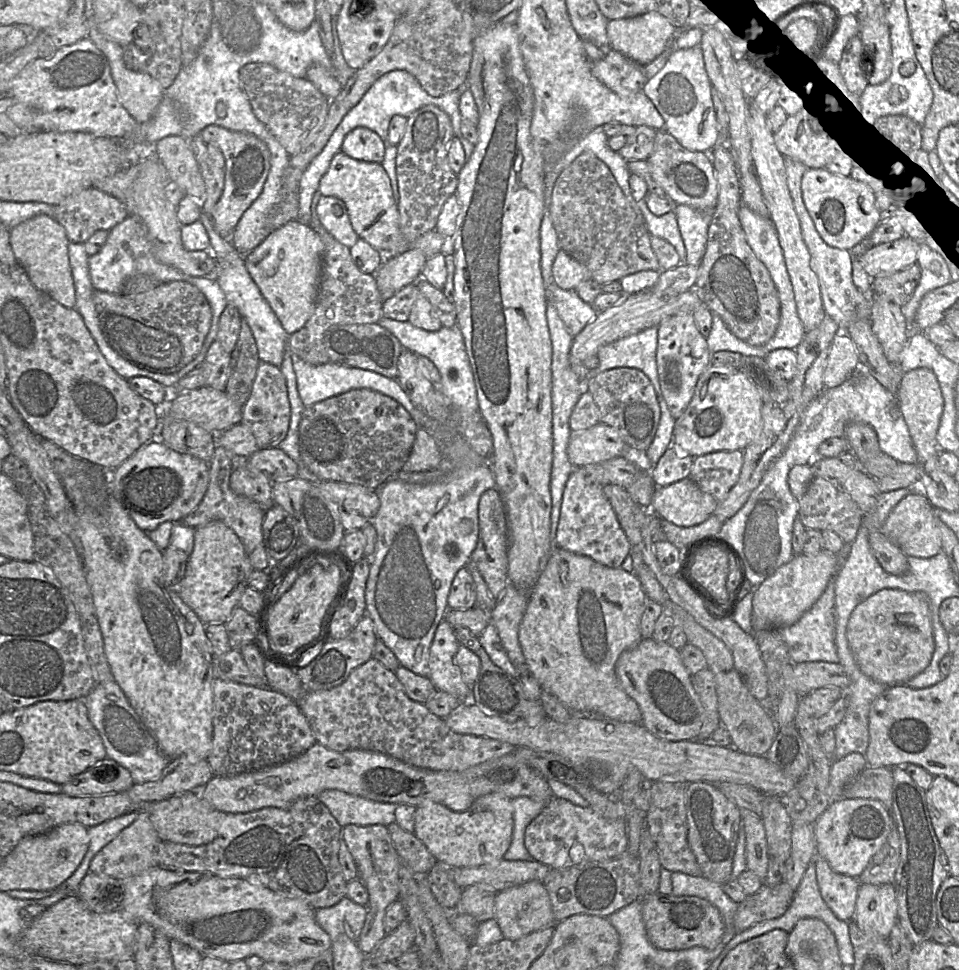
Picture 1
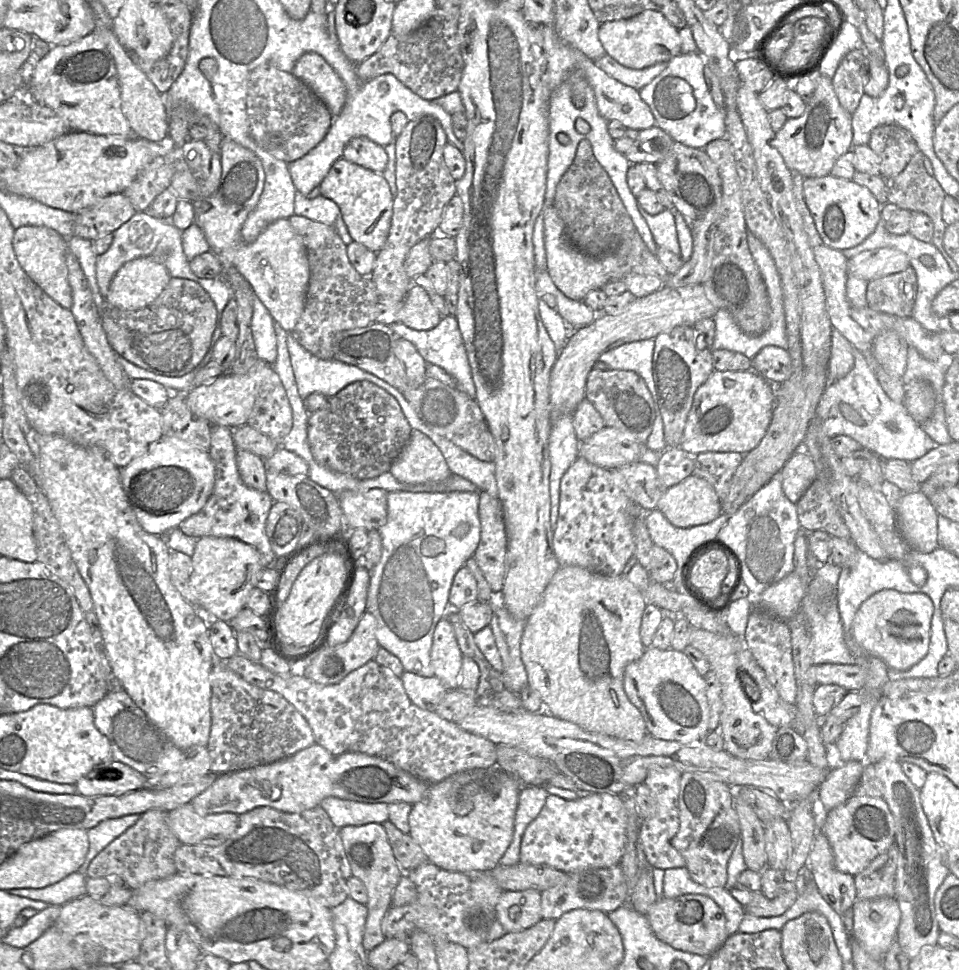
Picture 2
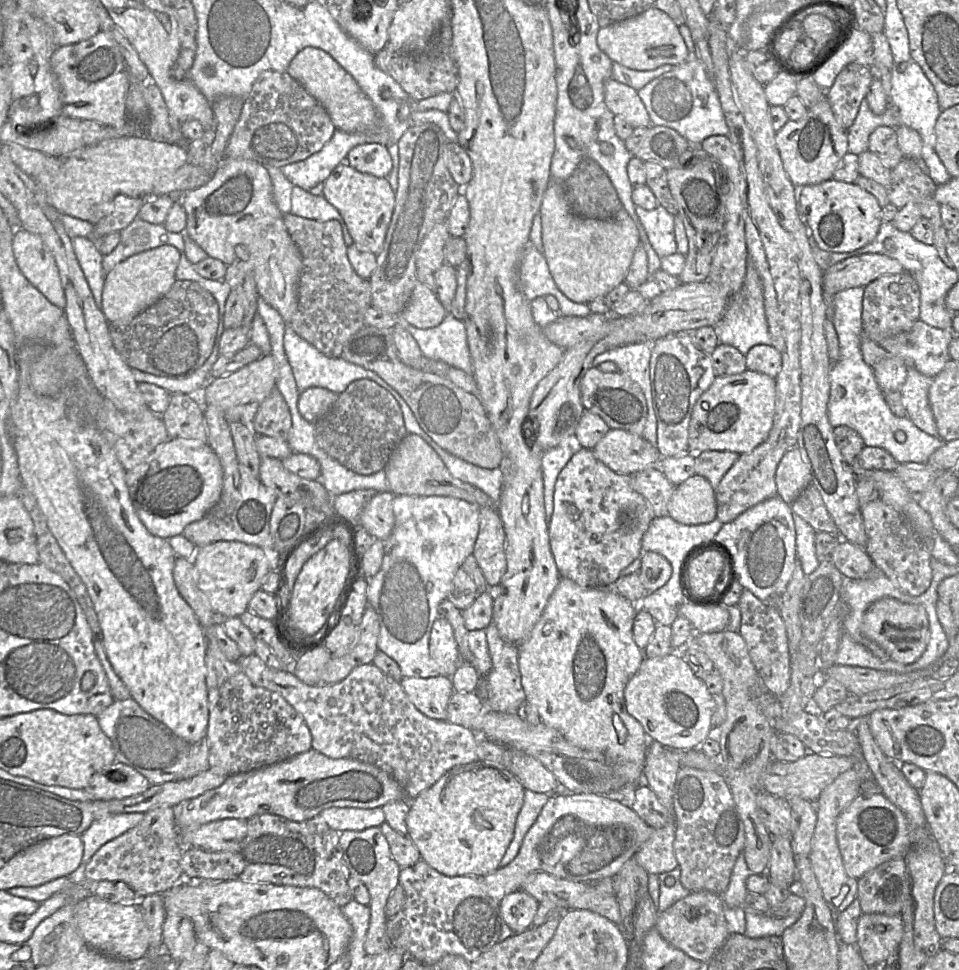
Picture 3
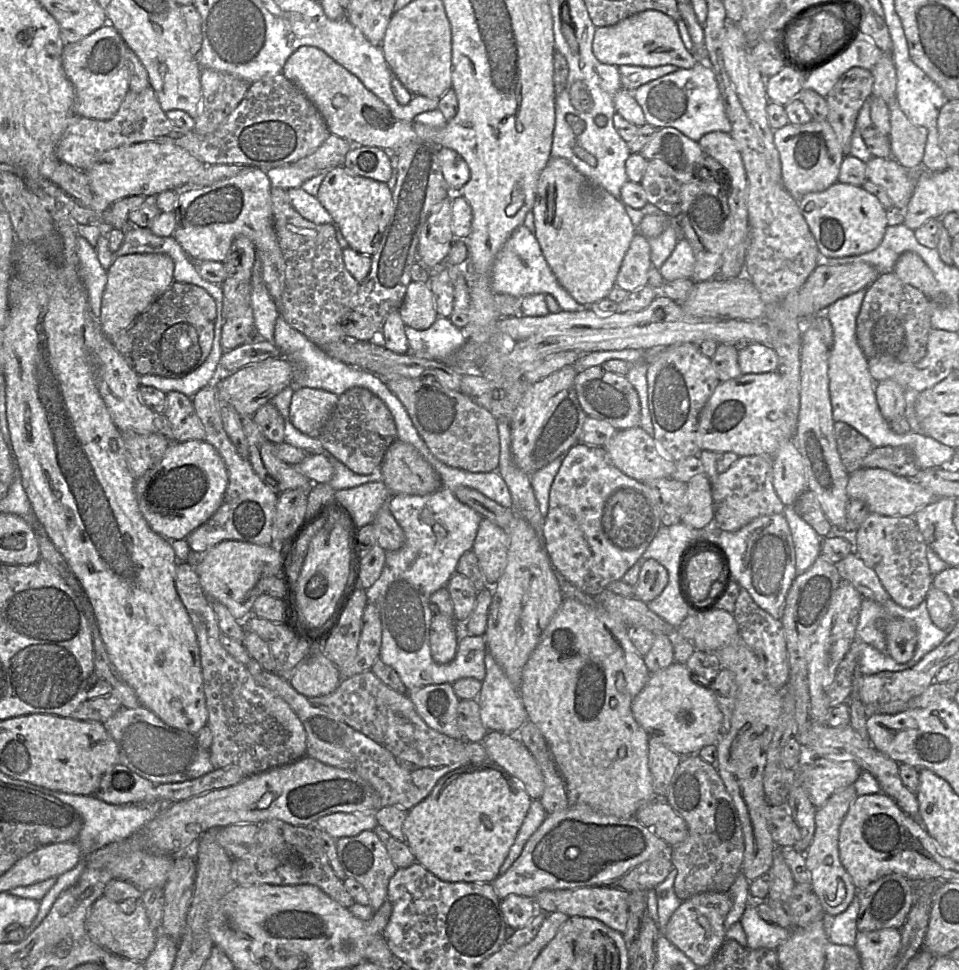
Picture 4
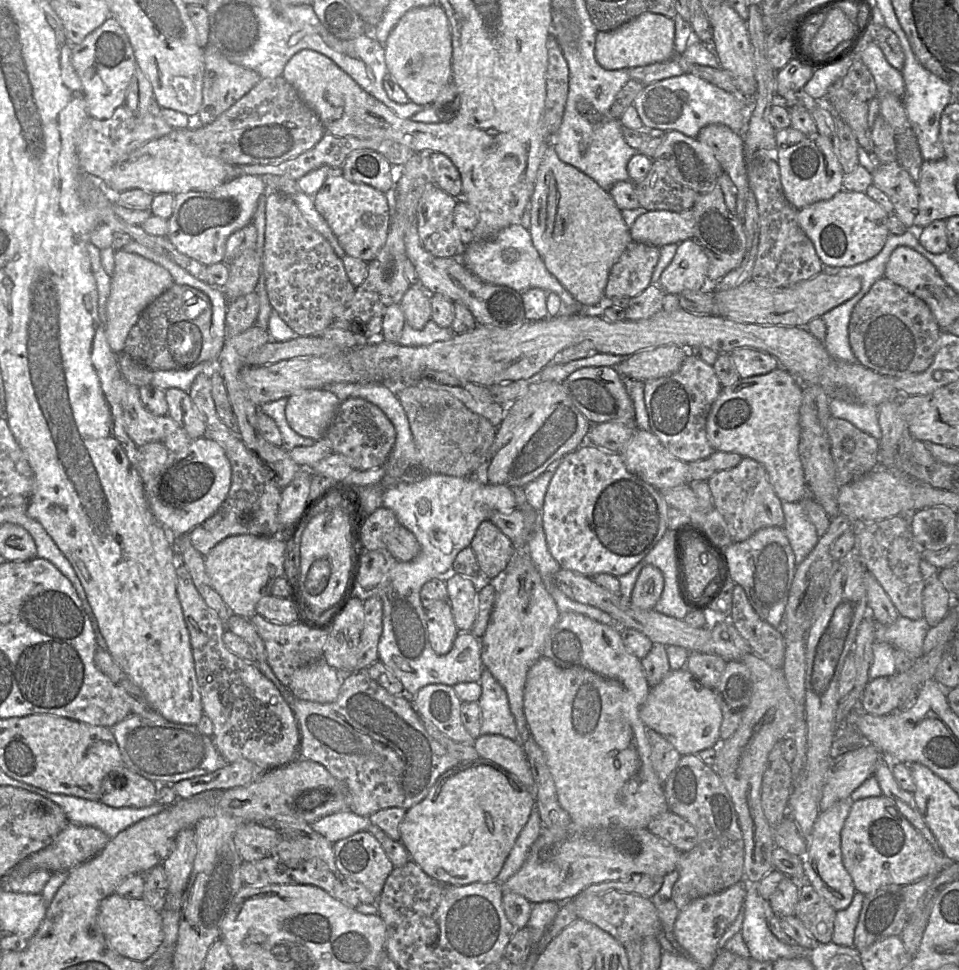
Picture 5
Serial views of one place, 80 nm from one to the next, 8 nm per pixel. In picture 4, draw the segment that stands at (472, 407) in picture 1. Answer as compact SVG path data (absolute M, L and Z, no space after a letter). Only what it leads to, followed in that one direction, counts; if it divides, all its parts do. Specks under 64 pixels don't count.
M441 316L425 330L405 325L405 334L410 352L418 357L434 360L445 360L467 339L465 330L457 328L450 317Z

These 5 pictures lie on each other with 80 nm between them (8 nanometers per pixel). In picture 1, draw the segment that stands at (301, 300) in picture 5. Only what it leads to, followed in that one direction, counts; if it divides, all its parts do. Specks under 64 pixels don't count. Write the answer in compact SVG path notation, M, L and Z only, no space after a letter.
M320 225L313 229L323 243L321 270L315 310L306 324L289 336L288 349L312 365L328 363L324 334L332 325L377 323L382 315L382 298L374 274L361 272L352 260L350 249L338 242Z

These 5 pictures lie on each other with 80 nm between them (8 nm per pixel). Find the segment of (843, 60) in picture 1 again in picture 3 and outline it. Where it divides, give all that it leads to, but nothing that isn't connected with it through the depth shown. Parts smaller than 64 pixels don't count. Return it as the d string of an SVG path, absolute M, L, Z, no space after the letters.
M852 62L837 75L826 92L826 98L839 125L848 130L853 124L862 100L873 80L867 62Z

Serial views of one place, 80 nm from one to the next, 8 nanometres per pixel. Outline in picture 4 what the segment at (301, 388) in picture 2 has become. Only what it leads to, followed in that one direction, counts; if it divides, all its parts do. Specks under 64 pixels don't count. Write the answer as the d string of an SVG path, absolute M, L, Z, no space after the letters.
M281 316L275 322L274 343L282 352L283 357L292 365L294 386L322 389L334 393L337 396L355 387L369 390L380 398L389 409L396 426L397 440L413 445L428 463L429 457L434 457L413 425L402 402L380 377L331 358L320 347L292 328Z

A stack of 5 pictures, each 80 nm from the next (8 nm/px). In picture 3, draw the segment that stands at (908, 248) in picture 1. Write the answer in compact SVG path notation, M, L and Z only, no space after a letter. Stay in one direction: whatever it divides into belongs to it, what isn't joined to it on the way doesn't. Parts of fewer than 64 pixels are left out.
M869 253L847 258L823 272L825 299L826 295L834 297L845 289L865 287L881 275L903 271L898 260L885 254Z

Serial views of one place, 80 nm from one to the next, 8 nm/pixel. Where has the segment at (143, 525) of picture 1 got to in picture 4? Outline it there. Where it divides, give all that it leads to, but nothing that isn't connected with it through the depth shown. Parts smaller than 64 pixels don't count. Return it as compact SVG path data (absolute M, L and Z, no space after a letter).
M189 440L185 442L170 442L164 456L150 468L142 477L136 479L135 493L137 497L138 506L144 519L147 521L150 528L169 541L186 539L188 535L196 528L206 523L221 506L226 490L228 487L228 470L225 462L216 448L205 440Z

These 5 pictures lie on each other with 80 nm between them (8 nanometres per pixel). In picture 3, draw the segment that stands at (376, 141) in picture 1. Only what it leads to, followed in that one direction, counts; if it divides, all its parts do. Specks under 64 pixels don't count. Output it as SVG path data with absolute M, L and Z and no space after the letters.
M364 143L353 147L345 162L361 173L379 178L387 178L392 169L387 146L380 143Z

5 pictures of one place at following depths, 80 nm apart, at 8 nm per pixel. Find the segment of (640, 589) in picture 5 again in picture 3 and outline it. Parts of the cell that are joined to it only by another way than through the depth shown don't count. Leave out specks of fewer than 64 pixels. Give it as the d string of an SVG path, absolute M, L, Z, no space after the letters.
M648 551L641 554L640 560L639 576L646 593L652 593L668 582L672 566L664 556Z

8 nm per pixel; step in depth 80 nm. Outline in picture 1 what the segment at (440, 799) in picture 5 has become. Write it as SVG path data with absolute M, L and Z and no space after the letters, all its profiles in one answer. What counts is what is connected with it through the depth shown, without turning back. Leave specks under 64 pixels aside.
M501 793L477 798L471 807L455 812L441 803L427 802L416 807L413 833L439 864L448 868L478 867L503 859L514 830L513 799Z

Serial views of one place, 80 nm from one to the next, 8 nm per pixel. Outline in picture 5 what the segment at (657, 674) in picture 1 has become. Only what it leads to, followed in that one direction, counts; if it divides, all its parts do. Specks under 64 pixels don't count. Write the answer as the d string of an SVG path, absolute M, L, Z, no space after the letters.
M686 668L670 670L659 684L650 688L639 716L647 729L662 735L681 756L697 755L721 742L722 711L715 691L699 683Z

